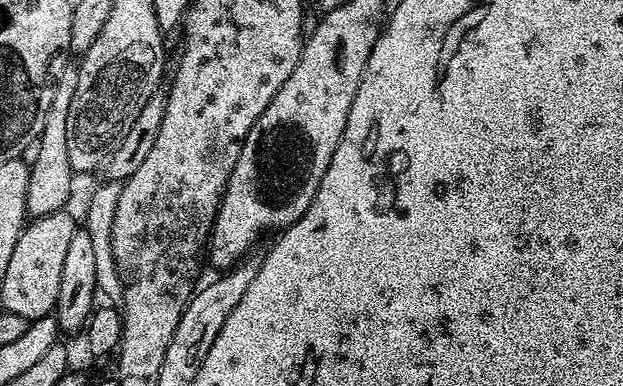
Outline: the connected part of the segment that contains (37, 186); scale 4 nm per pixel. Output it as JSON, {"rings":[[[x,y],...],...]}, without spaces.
{"rings":[[[71,65],[63,69],[62,76],[59,79],[57,76],[54,83],[52,101],[48,105],[48,117],[44,117],[44,129],[39,135],[41,150],[38,151],[36,161],[29,164],[27,216],[37,217],[63,210],[70,199],[70,186],[76,179],[76,172],[72,170],[68,161],[68,105],[72,105],[72,93],[76,93],[77,80],[78,68]]]}

